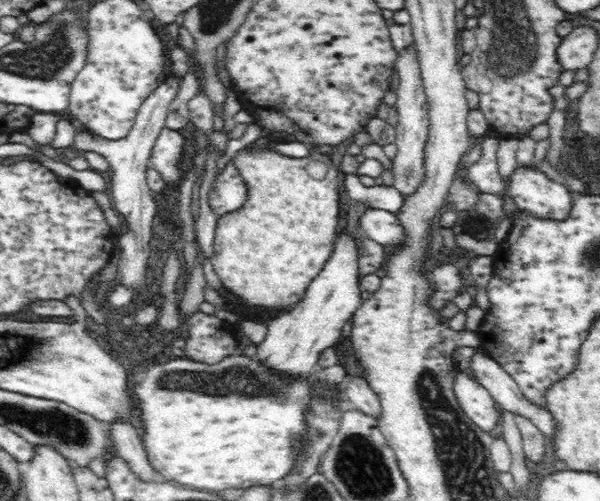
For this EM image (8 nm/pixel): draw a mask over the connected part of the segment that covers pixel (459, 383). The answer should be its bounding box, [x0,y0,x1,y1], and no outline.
[453,372,501,432]

